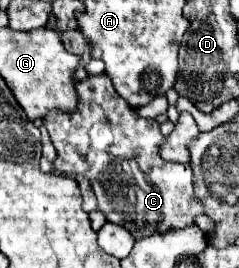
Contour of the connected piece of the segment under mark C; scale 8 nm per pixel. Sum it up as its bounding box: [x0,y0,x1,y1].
[44,74,202,240]

